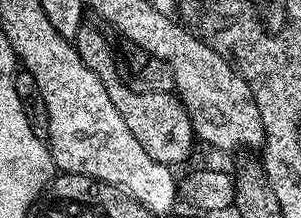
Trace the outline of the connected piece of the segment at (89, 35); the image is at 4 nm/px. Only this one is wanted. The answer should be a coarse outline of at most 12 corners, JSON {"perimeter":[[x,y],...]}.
{"perimeter":[[90,24],[75,45],[143,152],[166,164],[193,150],[180,98],[121,83],[114,47]]}

